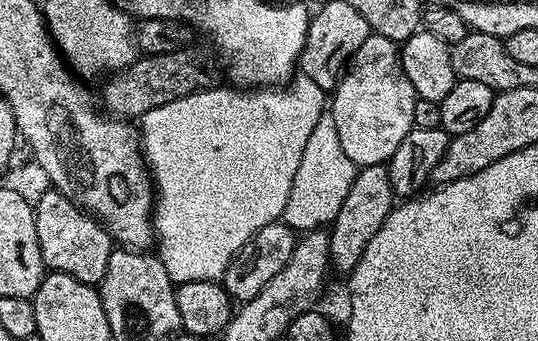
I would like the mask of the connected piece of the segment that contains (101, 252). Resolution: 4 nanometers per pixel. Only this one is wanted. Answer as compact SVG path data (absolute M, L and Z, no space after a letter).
M47 188L33 209L44 267L56 274L68 274L82 282L98 284L105 276L105 264L109 264L113 249L113 239L107 229L53 188Z

